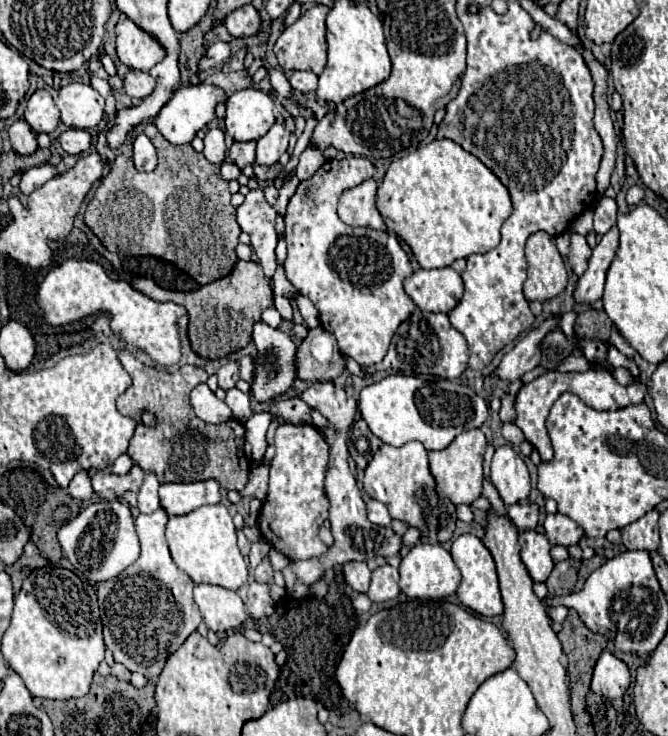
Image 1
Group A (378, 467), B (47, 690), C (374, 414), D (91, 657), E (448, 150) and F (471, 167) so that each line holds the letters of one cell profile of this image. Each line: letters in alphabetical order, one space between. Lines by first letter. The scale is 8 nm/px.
A
B D
C
E F

